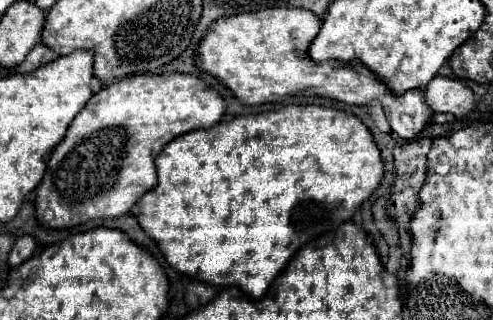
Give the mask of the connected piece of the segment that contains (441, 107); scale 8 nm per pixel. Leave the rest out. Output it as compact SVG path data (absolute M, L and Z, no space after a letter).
M436 75L424 93L426 103L434 113L452 113L456 117L466 117L474 109L472 89L460 85L458 79Z

